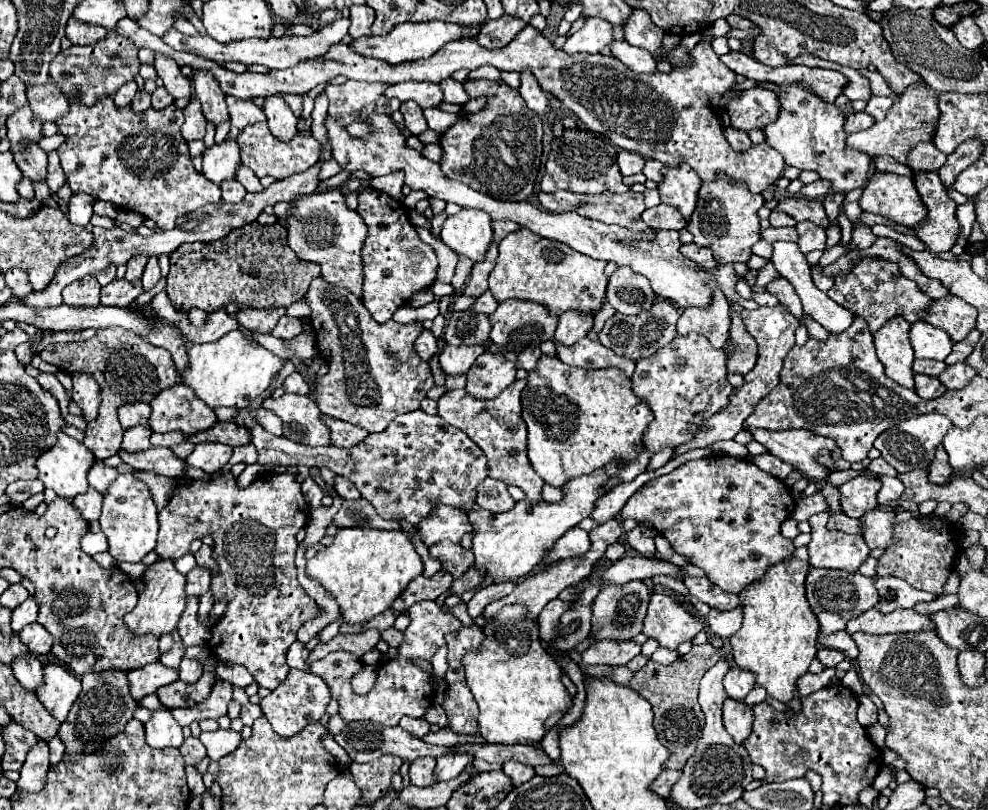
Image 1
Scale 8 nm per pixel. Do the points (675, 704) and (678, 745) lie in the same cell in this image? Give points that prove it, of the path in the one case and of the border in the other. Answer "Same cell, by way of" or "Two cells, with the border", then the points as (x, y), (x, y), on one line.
Same cell, by way of (673, 725)

